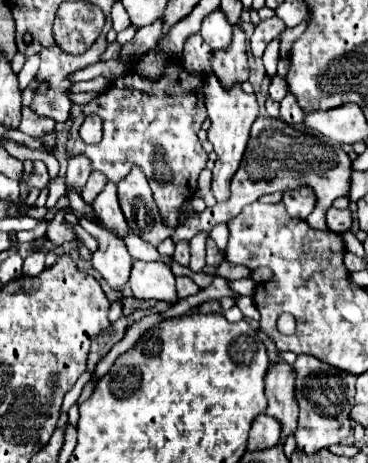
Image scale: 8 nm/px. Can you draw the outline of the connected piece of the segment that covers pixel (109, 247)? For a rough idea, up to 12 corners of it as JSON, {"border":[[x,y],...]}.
{"border":[[80,218],[98,240],[92,266],[114,290],[128,282],[132,256],[100,224]]}

